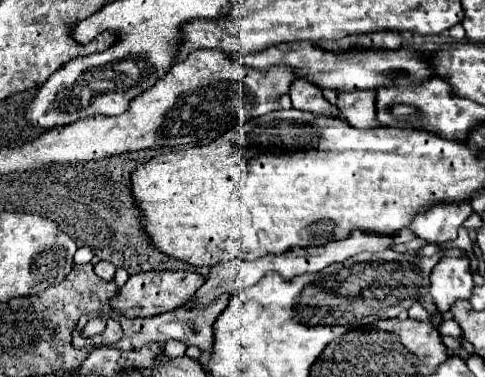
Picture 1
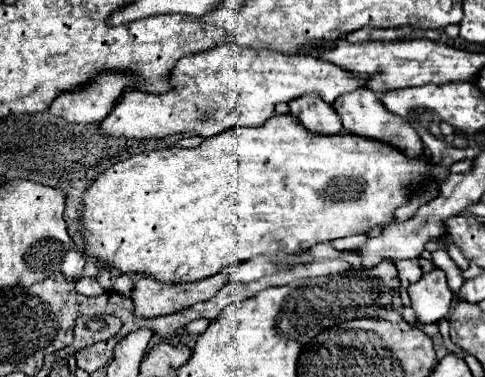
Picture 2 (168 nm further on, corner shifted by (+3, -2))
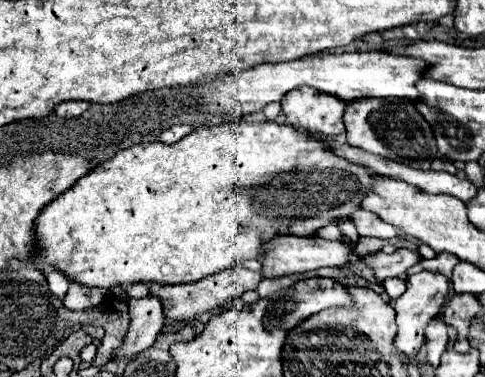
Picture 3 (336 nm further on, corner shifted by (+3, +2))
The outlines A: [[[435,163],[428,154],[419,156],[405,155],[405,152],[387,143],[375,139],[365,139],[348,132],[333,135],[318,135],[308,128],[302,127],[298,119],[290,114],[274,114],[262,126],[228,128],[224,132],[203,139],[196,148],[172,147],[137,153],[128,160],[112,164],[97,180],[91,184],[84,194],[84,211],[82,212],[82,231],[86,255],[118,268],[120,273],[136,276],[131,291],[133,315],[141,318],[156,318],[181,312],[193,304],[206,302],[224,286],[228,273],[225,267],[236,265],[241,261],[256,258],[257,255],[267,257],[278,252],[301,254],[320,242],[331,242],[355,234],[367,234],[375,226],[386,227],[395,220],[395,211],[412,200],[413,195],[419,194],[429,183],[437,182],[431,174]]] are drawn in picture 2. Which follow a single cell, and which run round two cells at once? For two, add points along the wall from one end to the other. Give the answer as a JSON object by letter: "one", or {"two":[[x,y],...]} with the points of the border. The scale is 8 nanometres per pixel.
{"A":{"two":[[223,269],[203,279],[183,282],[165,282],[150,275],[137,275]]}}

